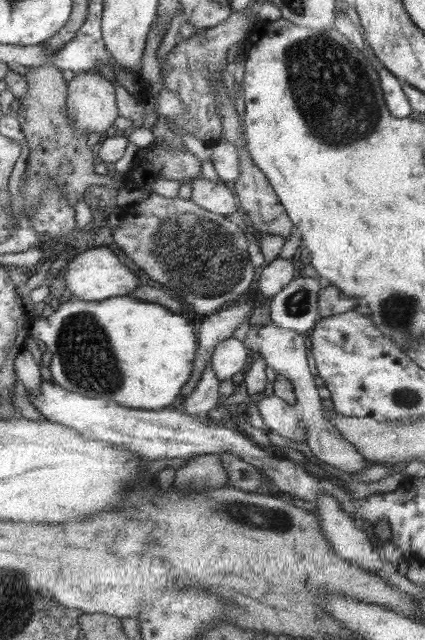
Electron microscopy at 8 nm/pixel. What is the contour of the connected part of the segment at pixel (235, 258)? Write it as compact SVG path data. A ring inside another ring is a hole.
M151 192L147 199L122 208L118 219L119 226L114 230L113 236L114 246L123 250L125 256L131 258L133 264L143 270L151 280L179 294L179 298L187 302L185 305L191 304L197 314L208 317L221 304L235 300L239 294L247 292L253 276L257 274L250 254L247 254L245 232L225 216L209 212L191 199L164 197Z

